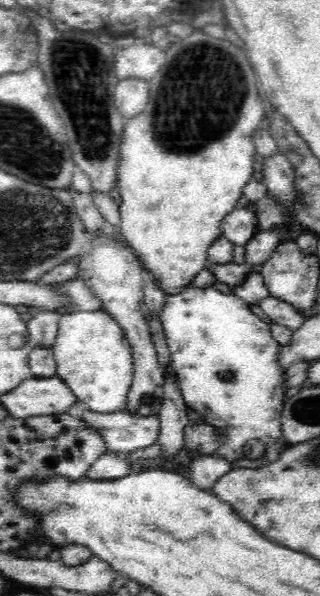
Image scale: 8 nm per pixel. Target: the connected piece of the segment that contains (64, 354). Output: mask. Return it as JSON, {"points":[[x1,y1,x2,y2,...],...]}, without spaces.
{"points":[[106,311,73,312,63,314,52,351,57,362,57,374,90,410,97,413,126,411,128,392,132,386,134,367,131,344,126,339,124,329]]}

